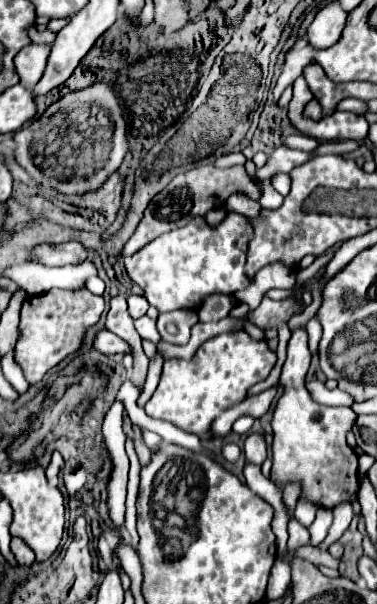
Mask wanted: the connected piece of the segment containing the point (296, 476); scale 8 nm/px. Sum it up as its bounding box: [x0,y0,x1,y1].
[270,328,358,510]

